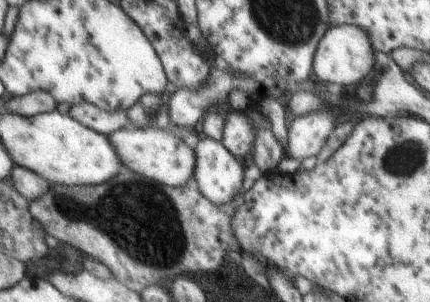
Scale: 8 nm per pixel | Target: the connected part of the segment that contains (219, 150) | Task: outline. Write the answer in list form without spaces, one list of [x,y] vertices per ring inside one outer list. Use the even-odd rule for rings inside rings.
[[[200,135],[196,147],[197,163],[192,179],[201,195],[212,204],[232,202],[231,195],[241,187],[241,167],[223,144]]]

